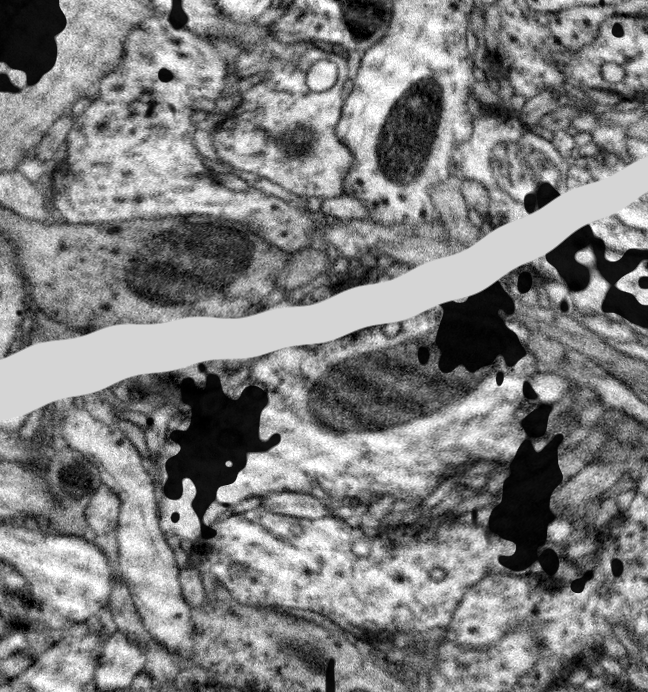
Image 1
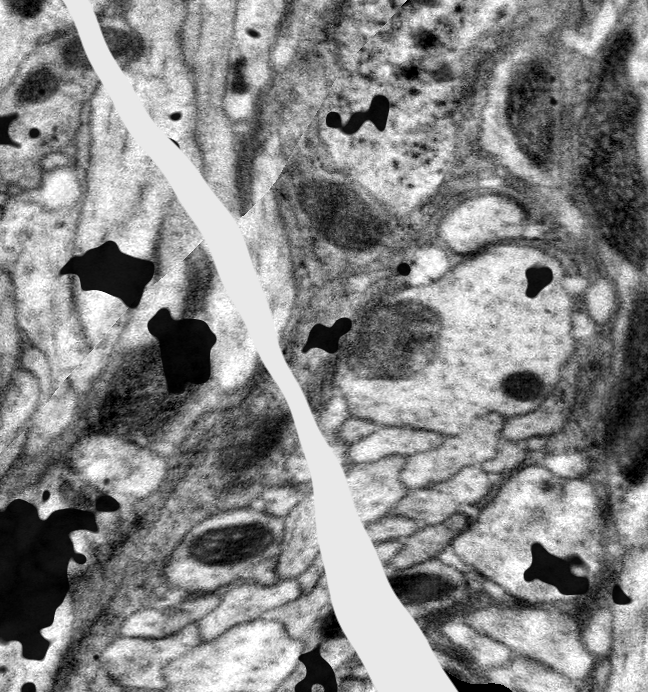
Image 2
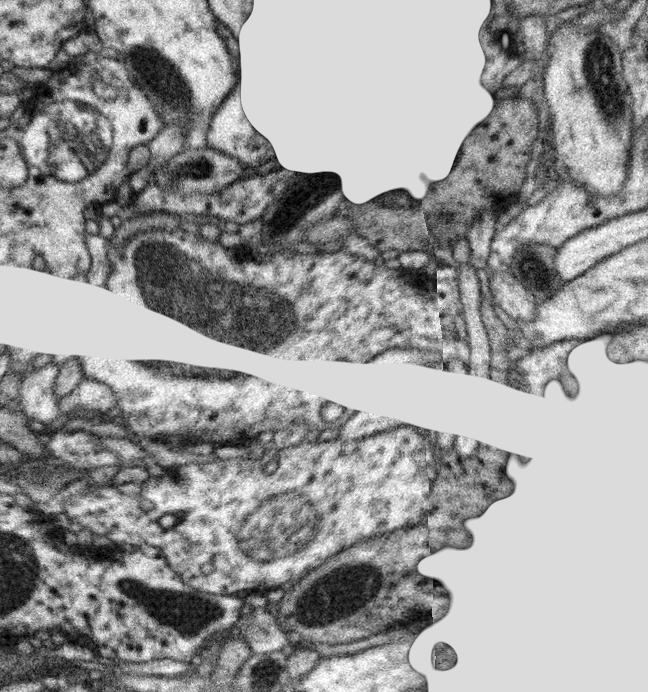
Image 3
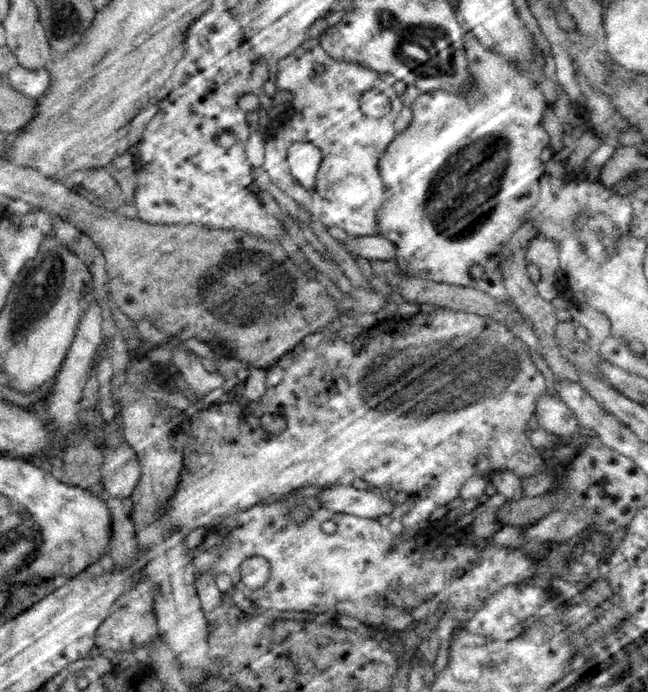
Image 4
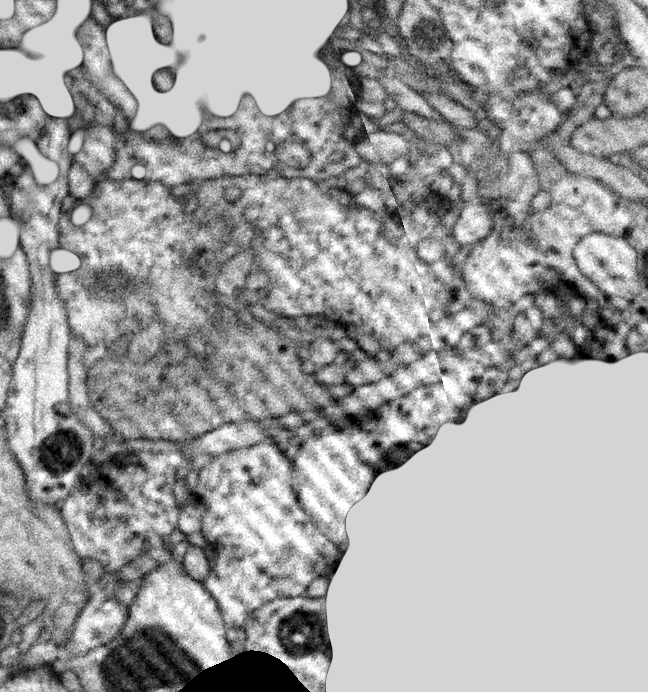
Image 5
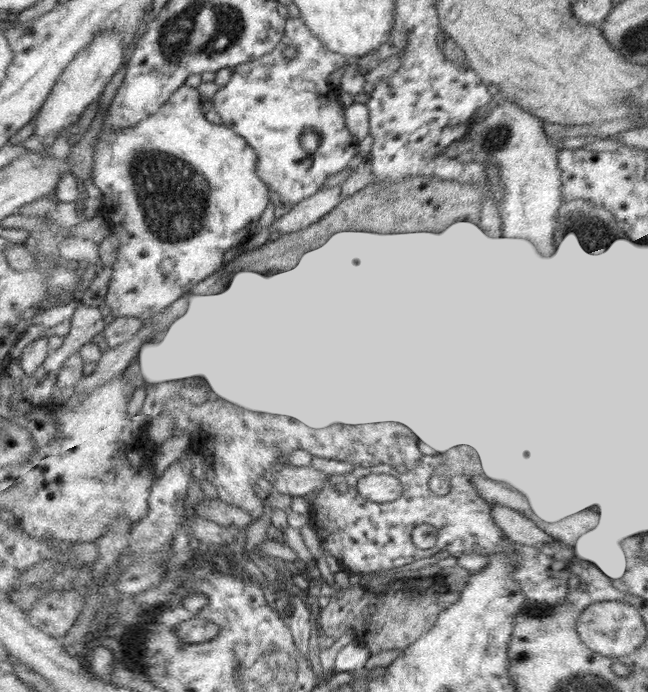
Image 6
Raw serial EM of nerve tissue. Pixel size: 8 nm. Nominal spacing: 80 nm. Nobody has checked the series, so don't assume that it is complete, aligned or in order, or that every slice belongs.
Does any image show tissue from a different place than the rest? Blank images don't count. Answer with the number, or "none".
2

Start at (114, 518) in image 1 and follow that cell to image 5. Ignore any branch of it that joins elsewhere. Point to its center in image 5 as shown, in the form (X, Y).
(94, 147)

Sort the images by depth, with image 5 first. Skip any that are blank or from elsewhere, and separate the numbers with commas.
5, 6, 4, 1, 3

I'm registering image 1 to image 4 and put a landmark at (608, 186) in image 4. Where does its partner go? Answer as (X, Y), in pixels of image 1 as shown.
(529, 128)

